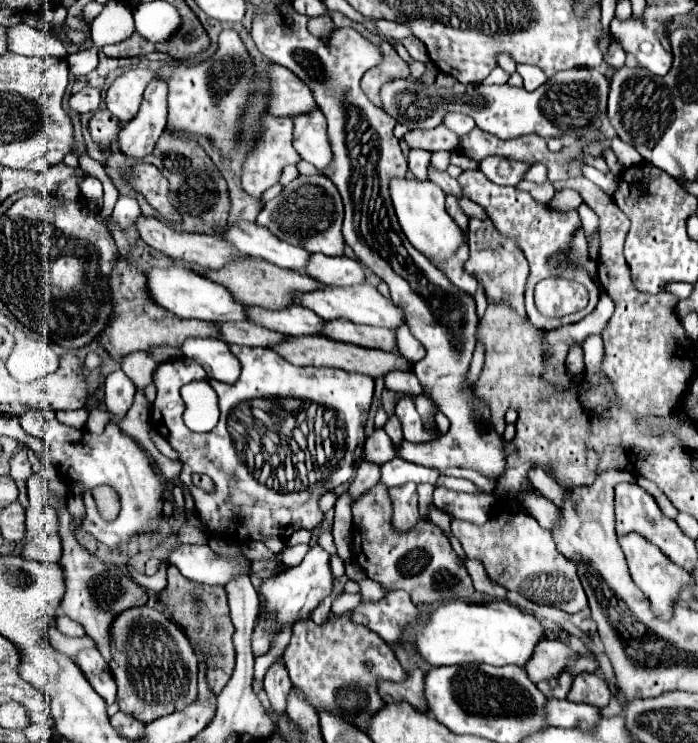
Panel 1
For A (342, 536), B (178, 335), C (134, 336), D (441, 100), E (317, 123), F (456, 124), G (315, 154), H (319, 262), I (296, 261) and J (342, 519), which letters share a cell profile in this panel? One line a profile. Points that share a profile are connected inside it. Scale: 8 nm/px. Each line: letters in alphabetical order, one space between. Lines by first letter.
A J
B C
D
E G
F
H
I

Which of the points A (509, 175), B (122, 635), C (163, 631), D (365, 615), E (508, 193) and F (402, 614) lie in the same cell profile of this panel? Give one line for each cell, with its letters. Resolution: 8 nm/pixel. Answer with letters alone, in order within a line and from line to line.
A
B C
D F
E

